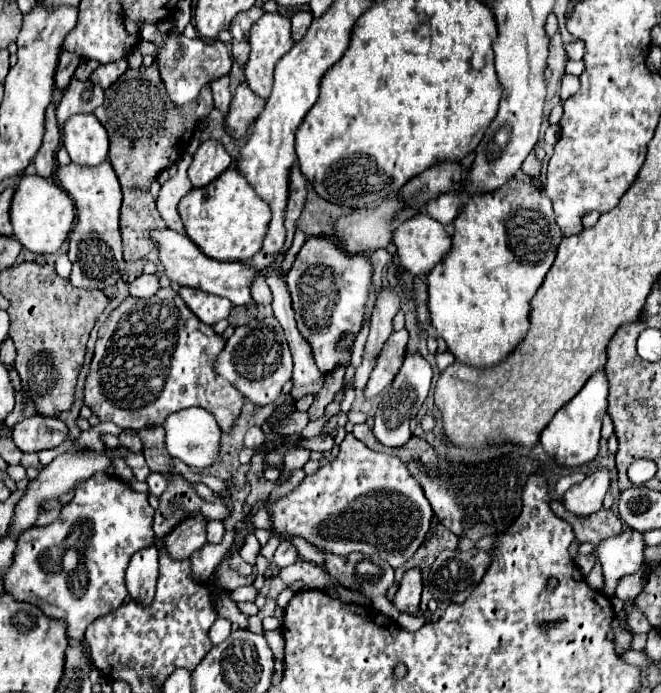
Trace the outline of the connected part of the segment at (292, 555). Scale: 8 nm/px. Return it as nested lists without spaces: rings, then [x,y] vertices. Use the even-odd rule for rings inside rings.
[[[280,542],[276,554],[274,554],[274,562],[278,568],[286,568],[290,564],[294,564],[298,560],[298,552],[290,542]]]

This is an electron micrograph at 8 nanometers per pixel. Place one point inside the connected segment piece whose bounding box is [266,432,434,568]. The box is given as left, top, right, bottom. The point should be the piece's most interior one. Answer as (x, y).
(363, 501)

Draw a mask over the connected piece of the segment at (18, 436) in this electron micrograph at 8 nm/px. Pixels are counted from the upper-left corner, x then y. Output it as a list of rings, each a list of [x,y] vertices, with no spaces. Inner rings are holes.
[[[30,416],[22,422],[18,422],[12,430],[14,444],[22,452],[40,452],[48,448],[60,446],[64,440],[68,440],[68,426],[56,416]]]

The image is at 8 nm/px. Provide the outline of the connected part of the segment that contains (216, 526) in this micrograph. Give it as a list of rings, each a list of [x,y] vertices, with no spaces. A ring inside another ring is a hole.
[[[210,520],[208,522],[208,542],[220,544],[224,534],[226,534],[226,528],[224,528],[224,524],[220,520]]]

